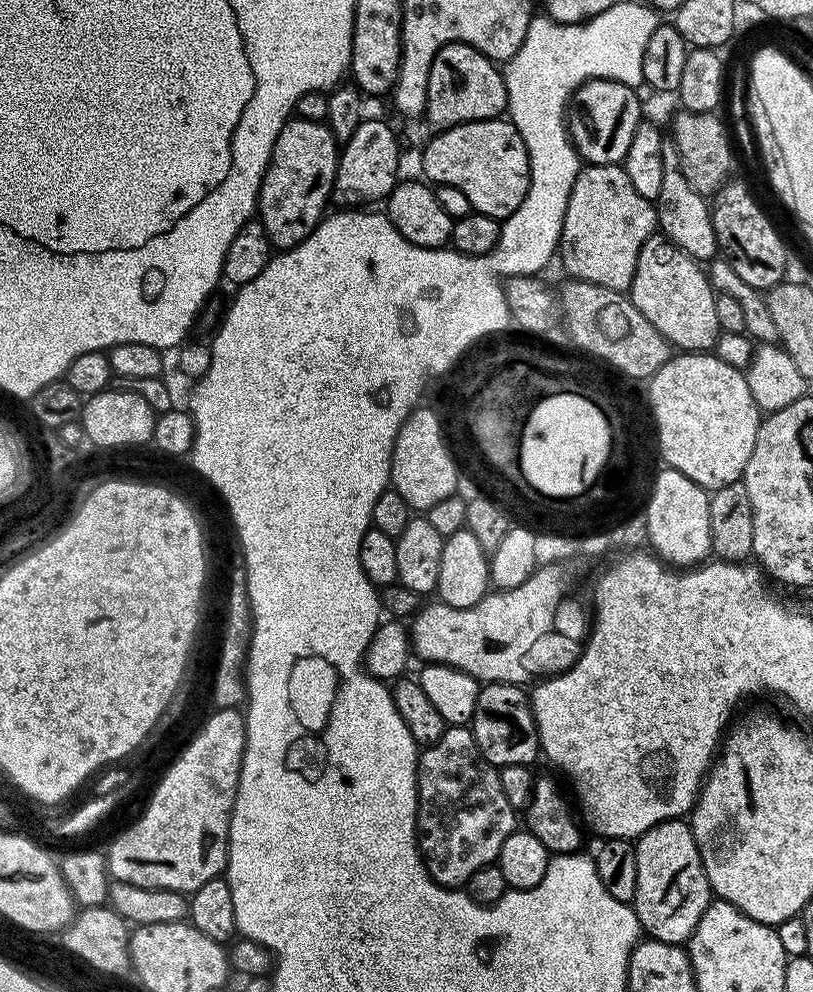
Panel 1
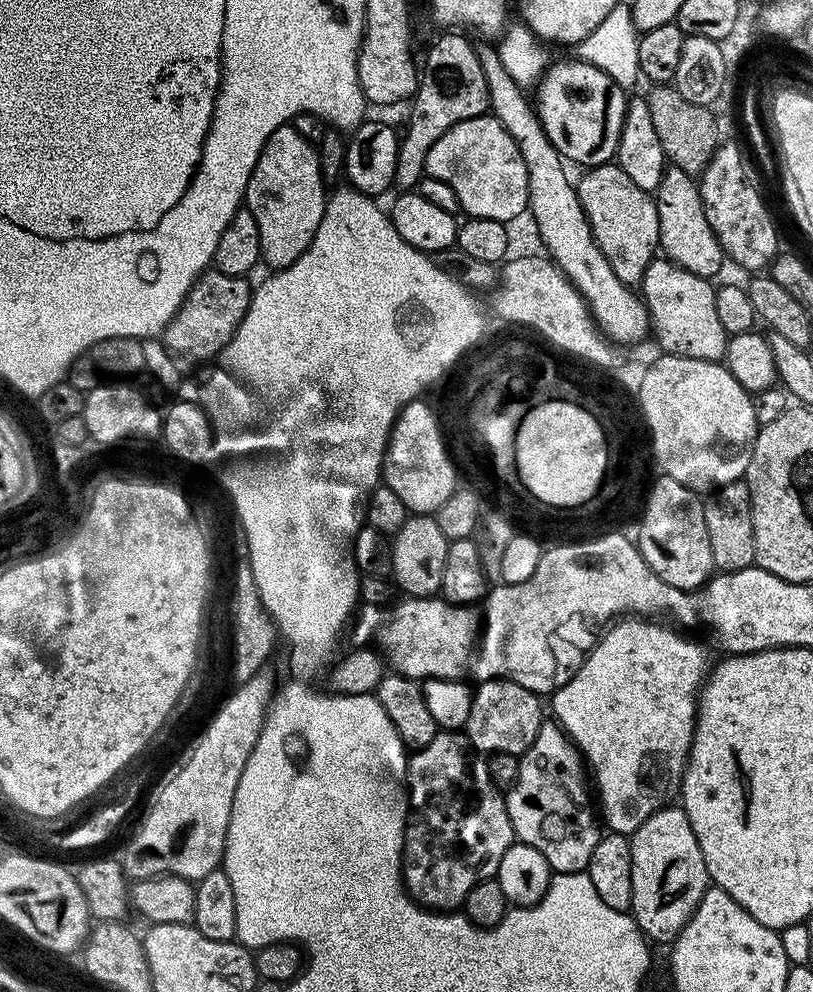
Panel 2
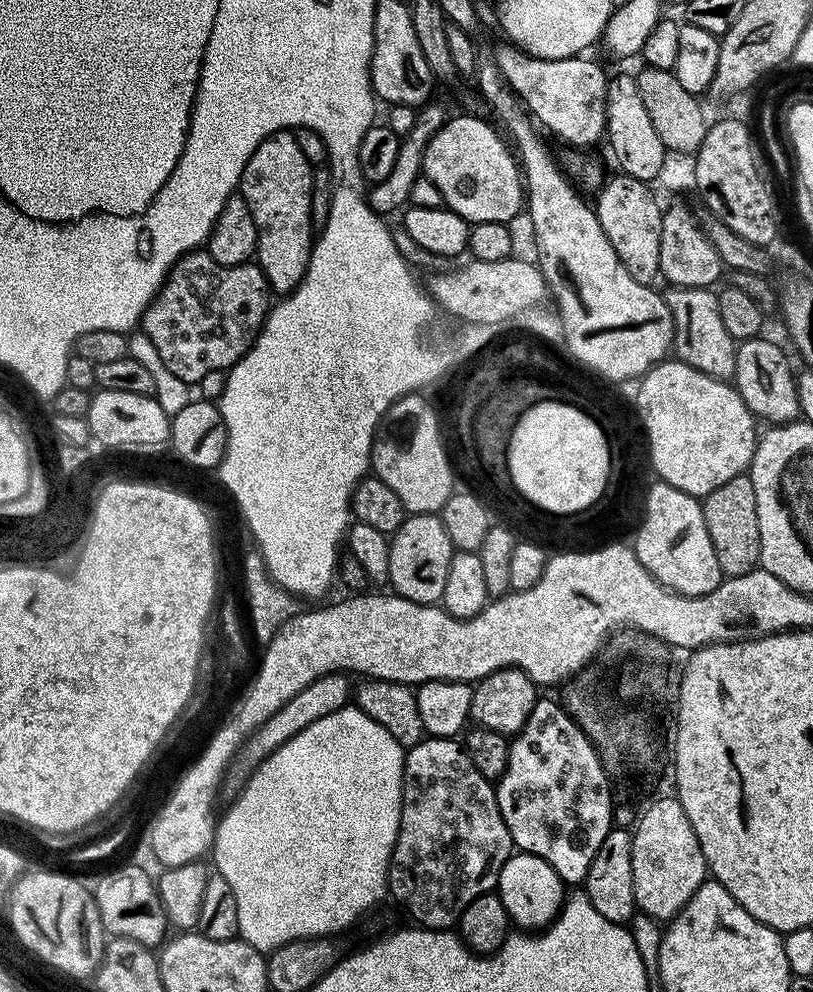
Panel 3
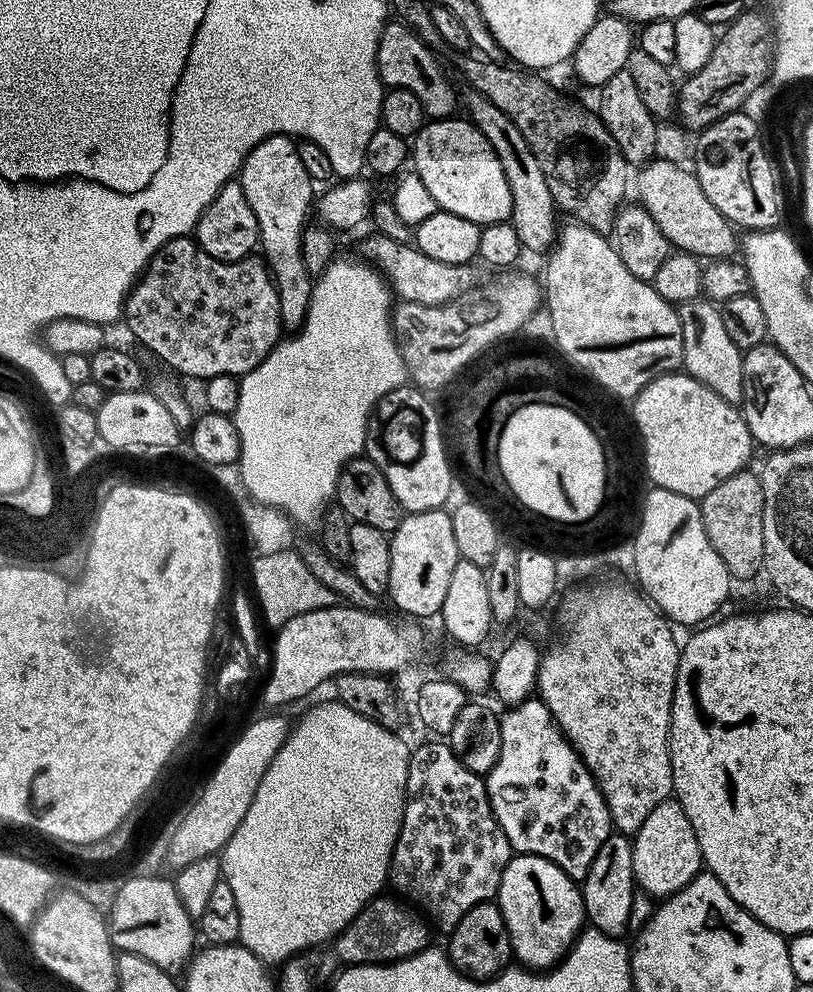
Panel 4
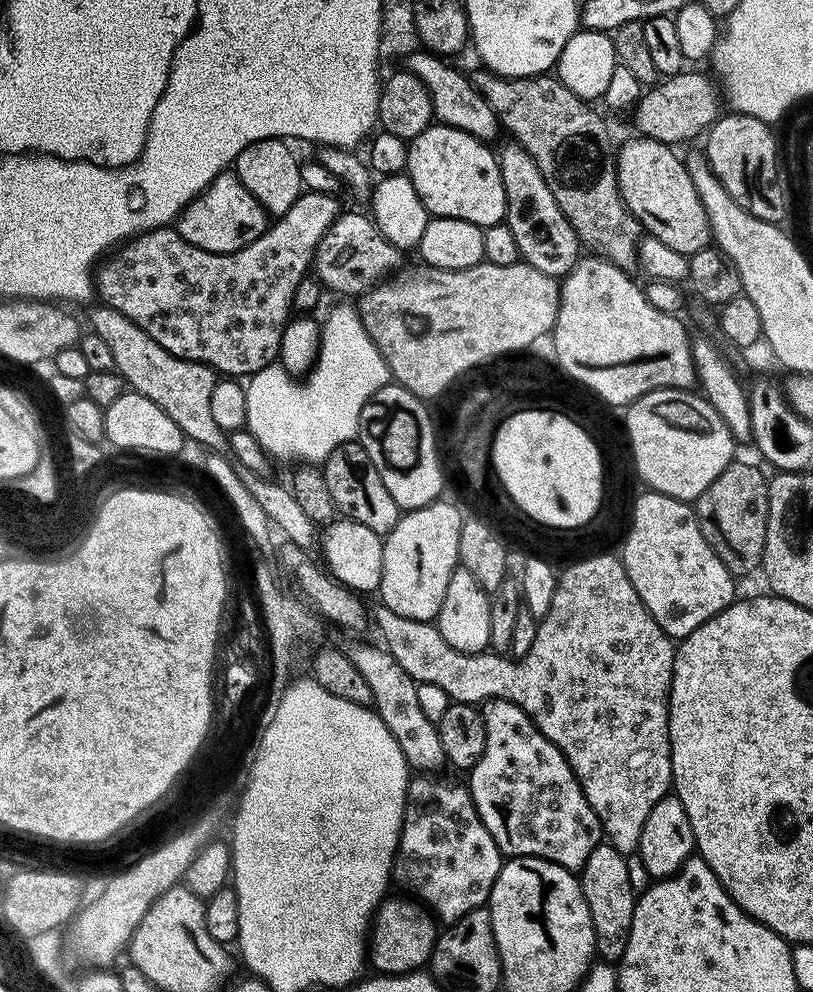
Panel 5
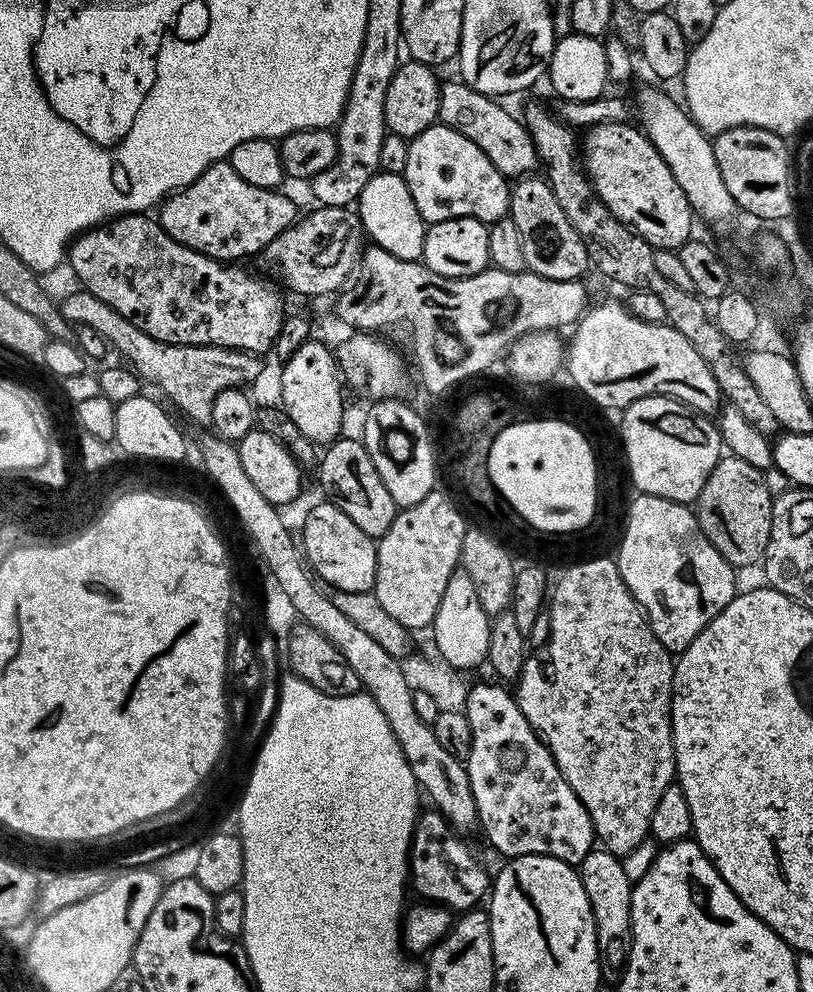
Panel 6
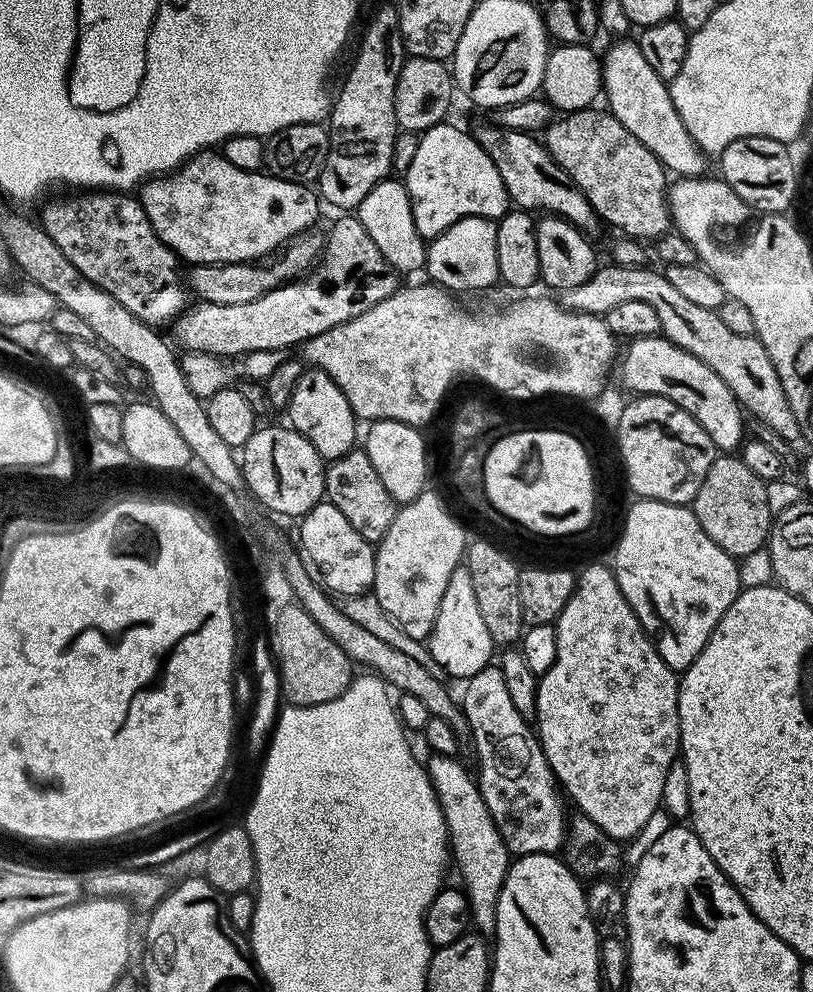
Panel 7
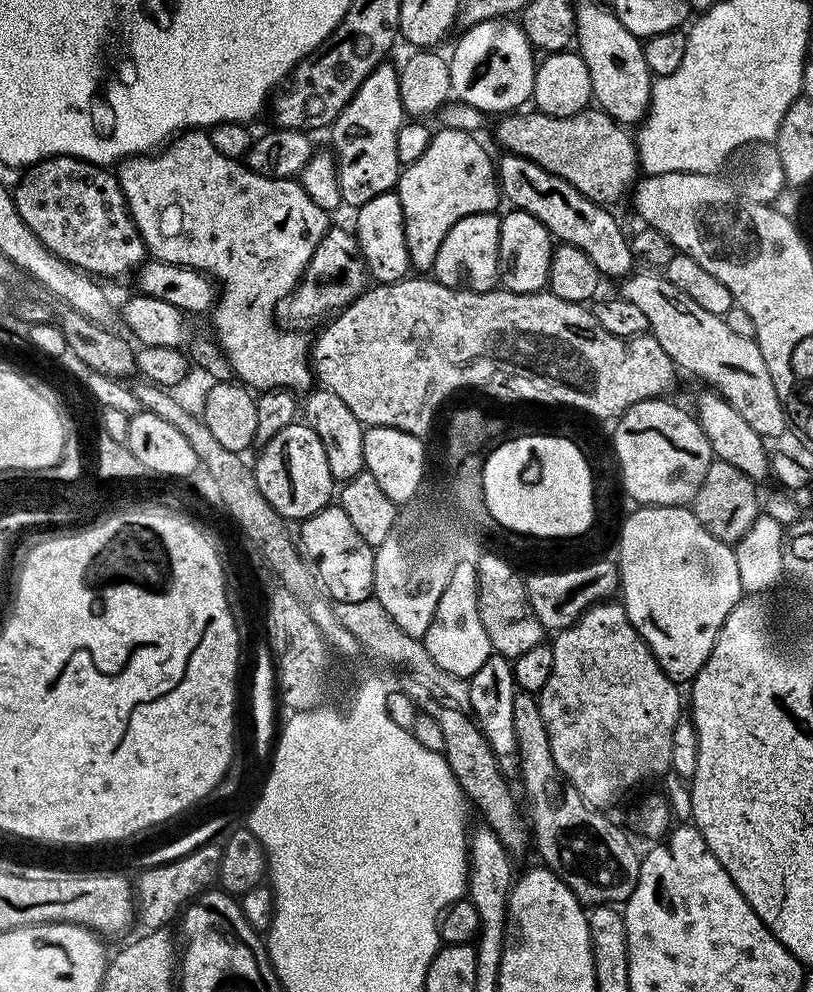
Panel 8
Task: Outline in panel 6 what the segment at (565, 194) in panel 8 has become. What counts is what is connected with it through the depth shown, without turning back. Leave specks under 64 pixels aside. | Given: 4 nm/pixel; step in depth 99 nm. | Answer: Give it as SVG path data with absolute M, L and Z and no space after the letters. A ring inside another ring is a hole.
M453 78L449 84L444 82L440 85L438 120L448 128L458 130L458 134L470 138L470 142L474 142L474 146L478 146L478 150L482 150L482 154L486 154L486 158L490 158L490 162L494 162L496 169L503 172L505 177L520 178L535 173L538 157L526 124L517 113L515 116L507 112L500 104L503 103L499 99L475 92L470 85Z

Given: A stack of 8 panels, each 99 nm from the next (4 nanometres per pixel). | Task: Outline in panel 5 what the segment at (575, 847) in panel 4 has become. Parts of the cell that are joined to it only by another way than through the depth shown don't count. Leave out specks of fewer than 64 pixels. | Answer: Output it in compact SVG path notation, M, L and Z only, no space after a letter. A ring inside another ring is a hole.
M490 700L483 705L486 722L486 750L482 750L482 758L466 776L466 787L472 795L474 806L494 842L505 857L537 856L560 864L569 870L584 867L586 858L602 842L602 833L598 814L590 810L590 802L586 802L586 794L562 750L554 746L536 729L536 723L527 716L514 702L509 700Z

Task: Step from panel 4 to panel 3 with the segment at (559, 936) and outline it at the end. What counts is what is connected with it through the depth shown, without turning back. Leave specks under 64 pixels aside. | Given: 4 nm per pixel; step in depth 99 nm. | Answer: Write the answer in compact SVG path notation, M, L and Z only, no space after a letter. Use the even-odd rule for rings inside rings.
M517 851L502 866L498 895L502 906L506 906L509 921L520 927L517 929L543 930L560 915L566 899L566 885L542 858Z

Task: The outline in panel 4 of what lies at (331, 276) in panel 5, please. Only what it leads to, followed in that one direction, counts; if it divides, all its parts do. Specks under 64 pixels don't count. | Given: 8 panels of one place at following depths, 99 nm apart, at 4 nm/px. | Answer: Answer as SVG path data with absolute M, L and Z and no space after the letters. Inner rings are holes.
M379 234L371 235L364 240L363 259L384 277L389 289L401 301L438 306L458 298L477 283L478 277L472 273L473 265L471 263L438 262L438 258L430 258L430 254L422 254L422 250L417 248L415 243L403 244L390 237Z

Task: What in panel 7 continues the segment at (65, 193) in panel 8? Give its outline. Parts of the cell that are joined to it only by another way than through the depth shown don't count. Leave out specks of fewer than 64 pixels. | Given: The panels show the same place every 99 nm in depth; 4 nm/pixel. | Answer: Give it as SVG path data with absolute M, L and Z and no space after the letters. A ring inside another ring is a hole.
M80 190L75 193L73 200L68 200L63 204L62 201L56 200L53 204L48 204L40 212L38 223L43 228L44 233L54 242L54 246L58 246L58 250L62 250L62 254L66 254L66 258L70 258L70 262L74 262L74 266L78 270L82 270L82 274L86 278L90 278L90 282L94 282L94 286L98 286L102 290L106 290L106 294L110 294L110 298L118 298L118 302L122 302L122 306L126 306L126 310L130 310L130 314L134 314L134 318L138 318L142 322L153 326L171 325L172 321L189 307L190 292L186 287L185 277L182 275L182 261L174 250L170 250L170 246L166 246L162 242L162 238L158 238L158 234L154 234L154 226L150 226L150 218L146 218L146 210L140 205L139 199L135 195L125 194L122 192L114 192L111 190Z

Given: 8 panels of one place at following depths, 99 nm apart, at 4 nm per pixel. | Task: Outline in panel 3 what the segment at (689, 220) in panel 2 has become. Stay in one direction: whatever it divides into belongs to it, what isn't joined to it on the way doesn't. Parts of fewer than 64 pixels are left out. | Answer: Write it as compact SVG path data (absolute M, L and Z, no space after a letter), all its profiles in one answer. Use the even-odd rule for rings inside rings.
M680 204L663 209L662 242L658 245L659 279L674 288L712 288L726 272L718 250L708 241L707 231Z

